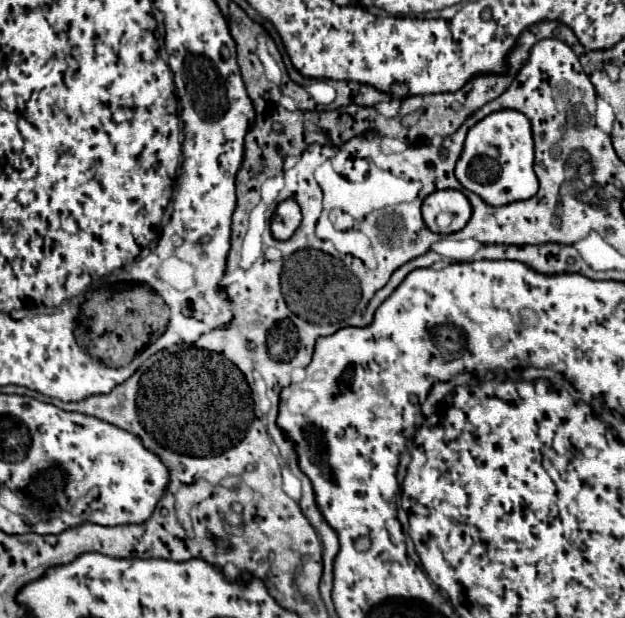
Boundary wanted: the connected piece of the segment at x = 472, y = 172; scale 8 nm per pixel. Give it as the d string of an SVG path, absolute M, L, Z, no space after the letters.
M499 110L477 122L467 132L455 178L491 206L505 206L535 196L539 184L533 172L533 134L527 116L517 110Z

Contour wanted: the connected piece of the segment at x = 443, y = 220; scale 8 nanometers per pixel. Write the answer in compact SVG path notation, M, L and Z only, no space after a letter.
M437 190L423 200L423 222L435 234L453 234L465 228L471 204L459 190Z

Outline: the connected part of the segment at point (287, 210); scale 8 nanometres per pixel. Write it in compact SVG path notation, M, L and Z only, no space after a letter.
M283 200L273 218L271 218L271 234L275 240L289 240L301 224L301 210L295 200Z

